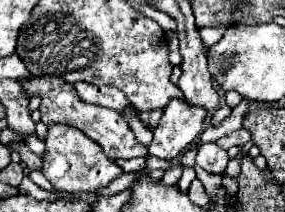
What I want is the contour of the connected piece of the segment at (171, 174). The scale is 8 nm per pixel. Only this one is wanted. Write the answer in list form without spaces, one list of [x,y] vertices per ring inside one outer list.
[[[178,166],[172,167],[166,170],[166,172],[164,173],[164,176],[160,180],[160,183],[166,186],[176,185],[181,178],[182,172],[183,172],[182,168]]]

